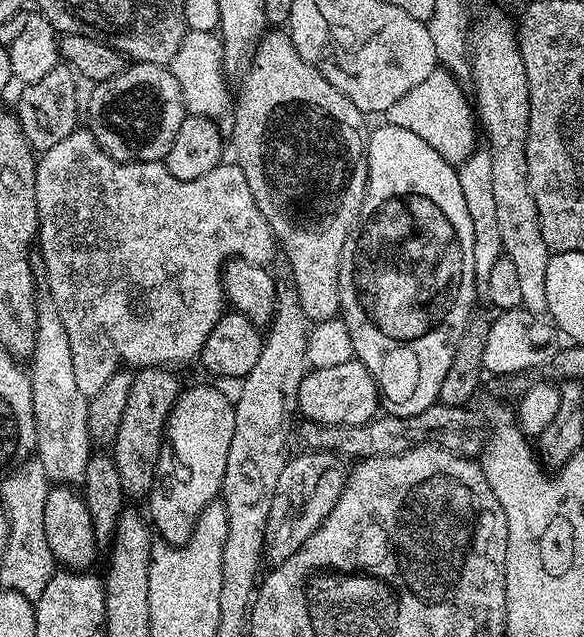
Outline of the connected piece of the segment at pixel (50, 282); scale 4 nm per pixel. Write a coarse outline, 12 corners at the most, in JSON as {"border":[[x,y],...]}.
{"border":[[35,163],[77,388],[200,357],[277,243],[237,164]]}

